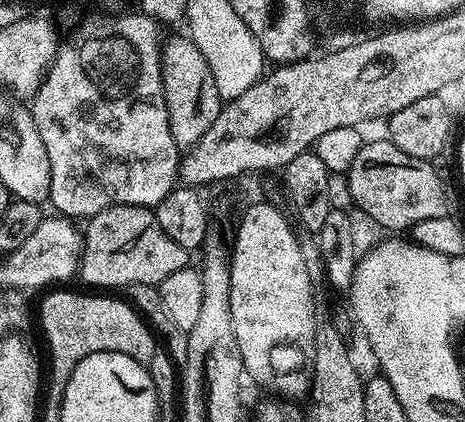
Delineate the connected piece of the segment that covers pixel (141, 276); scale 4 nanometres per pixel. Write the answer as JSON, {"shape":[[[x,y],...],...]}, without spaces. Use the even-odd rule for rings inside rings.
{"shape":[[[110,206],[86,219],[85,226],[87,230],[82,231],[82,254],[77,274],[91,285],[88,287],[158,286],[165,276],[189,264],[188,250],[165,234],[155,210],[146,206]]]}

